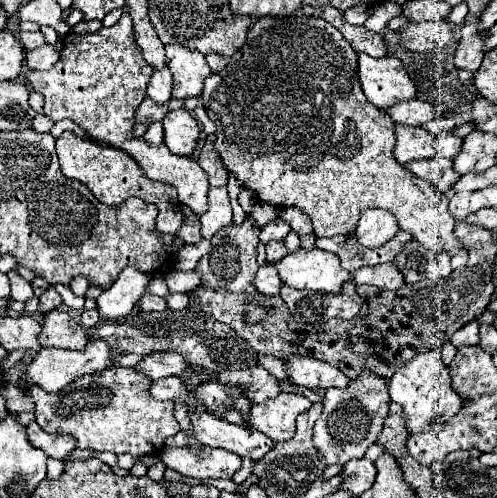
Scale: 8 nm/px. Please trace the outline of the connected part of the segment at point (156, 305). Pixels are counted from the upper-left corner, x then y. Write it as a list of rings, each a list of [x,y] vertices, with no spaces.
[[[144,295],[144,299],[138,301],[142,311],[164,311],[166,309],[166,303],[164,299],[156,297],[156,295]]]

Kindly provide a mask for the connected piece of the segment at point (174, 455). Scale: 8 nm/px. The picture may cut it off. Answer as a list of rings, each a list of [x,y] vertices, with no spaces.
[[[188,447],[182,449],[164,449],[162,461],[166,467],[178,471],[180,475],[194,477],[200,481],[206,479],[230,479],[240,467],[242,459],[226,449],[204,447],[200,451],[192,451]]]

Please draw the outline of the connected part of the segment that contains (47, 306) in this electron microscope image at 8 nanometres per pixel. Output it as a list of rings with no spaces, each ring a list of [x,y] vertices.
[[[48,287],[48,289],[42,293],[42,297],[40,297],[40,307],[38,307],[38,311],[40,311],[42,315],[46,315],[48,311],[58,309],[60,305],[62,305],[62,297],[56,293],[54,287]]]

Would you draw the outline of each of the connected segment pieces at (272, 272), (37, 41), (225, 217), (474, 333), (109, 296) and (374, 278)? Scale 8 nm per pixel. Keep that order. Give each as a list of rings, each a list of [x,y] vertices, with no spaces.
[[[270,263],[270,265],[258,267],[254,285],[256,285],[256,289],[258,289],[260,293],[264,293],[264,295],[278,295],[278,293],[280,293],[280,287],[284,285],[284,281],[282,281],[280,275],[276,273],[276,267]]]
[[[40,31],[38,33],[20,33],[20,41],[22,41],[26,51],[32,51],[32,49],[44,45],[44,37]]]
[[[212,187],[208,199],[210,199],[210,209],[200,217],[204,239],[210,239],[216,231],[220,231],[232,223],[232,207],[230,207],[228,189]]]
[[[469,322],[456,331],[452,337],[450,337],[450,343],[454,347],[466,347],[466,345],[478,345],[479,344],[479,324],[478,322]]]
[[[136,267],[124,269],[120,277],[114,281],[114,285],[96,299],[98,313],[112,321],[128,317],[128,313],[132,313],[136,301],[144,293],[150,279],[152,275],[140,273]]]
[[[382,263],[382,265],[362,267],[354,271],[354,283],[356,285],[366,283],[366,285],[376,285],[384,289],[398,289],[404,285],[404,279],[394,263]]]

